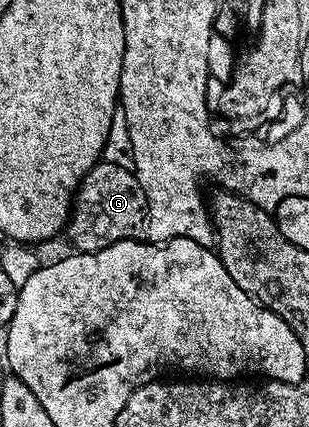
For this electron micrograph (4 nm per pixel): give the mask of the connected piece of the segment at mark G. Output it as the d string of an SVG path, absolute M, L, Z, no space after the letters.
M101 159L80 180L67 216L66 234L72 240L71 248L76 251L85 247L95 251L112 245L115 241L143 238L148 227L148 204L142 191L142 183L138 183L132 169L117 167L116 164Z

